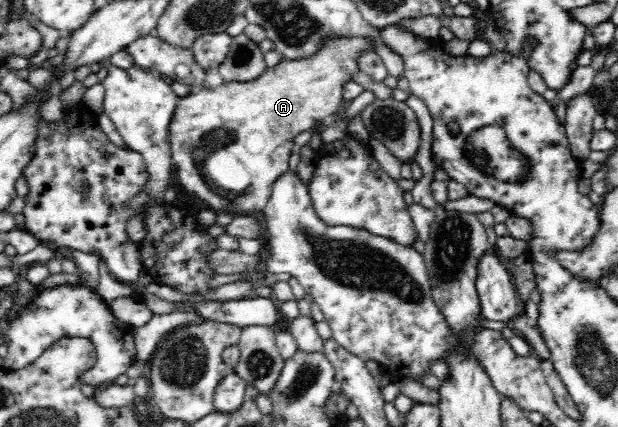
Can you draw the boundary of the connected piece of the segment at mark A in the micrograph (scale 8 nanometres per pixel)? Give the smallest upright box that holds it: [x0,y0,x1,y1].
[167,36,374,219]

